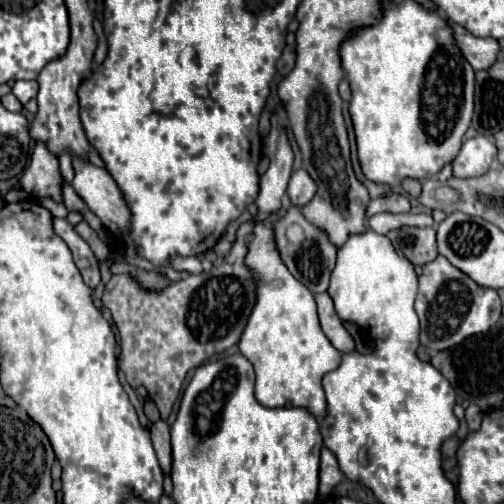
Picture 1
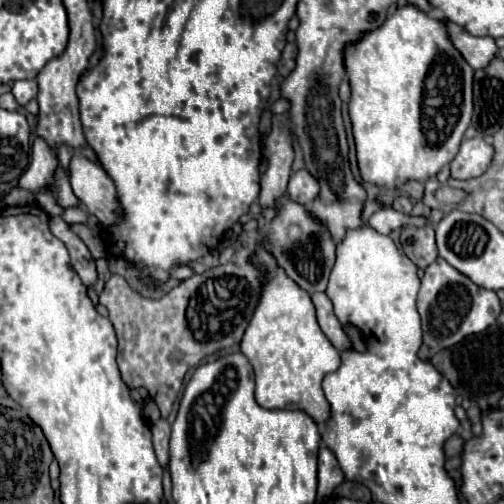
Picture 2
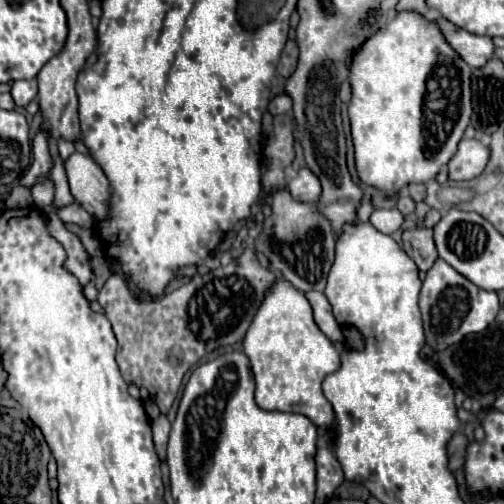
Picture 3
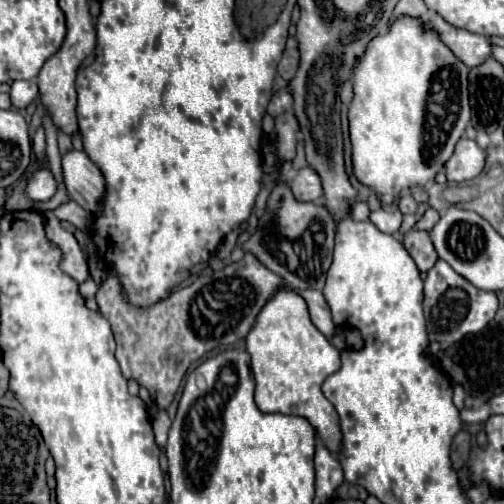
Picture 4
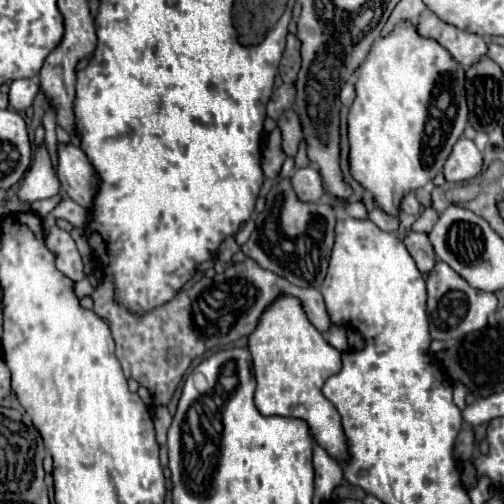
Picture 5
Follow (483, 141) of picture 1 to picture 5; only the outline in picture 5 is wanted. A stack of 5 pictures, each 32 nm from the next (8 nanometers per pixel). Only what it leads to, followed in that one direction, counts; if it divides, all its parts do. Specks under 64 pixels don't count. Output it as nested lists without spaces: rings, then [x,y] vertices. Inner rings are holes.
[[[460,138],[444,164],[446,182],[464,182],[474,178],[482,168],[482,152],[468,138]]]

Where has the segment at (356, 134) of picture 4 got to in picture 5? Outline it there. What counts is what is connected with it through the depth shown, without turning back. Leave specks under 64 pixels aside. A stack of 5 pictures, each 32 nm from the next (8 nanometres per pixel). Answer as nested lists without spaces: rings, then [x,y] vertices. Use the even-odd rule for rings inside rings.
[[[396,26],[390,36],[378,38],[368,58],[358,68],[356,100],[348,114],[350,174],[374,196],[374,204],[392,216],[400,214],[406,192],[426,186],[448,160],[452,146],[468,124],[468,108],[464,96],[464,68],[440,48],[436,40],[422,38],[414,26]]]

